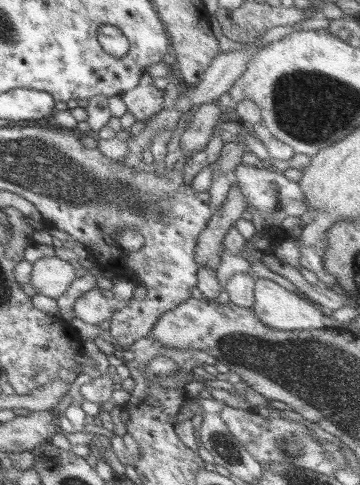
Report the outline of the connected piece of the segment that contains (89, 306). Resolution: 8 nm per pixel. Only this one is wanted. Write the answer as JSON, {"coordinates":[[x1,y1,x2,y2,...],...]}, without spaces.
{"coordinates":[[95,286,91,291,82,293,73,303,73,311,77,319,89,325,99,325,113,315,114,300,111,300]]}

